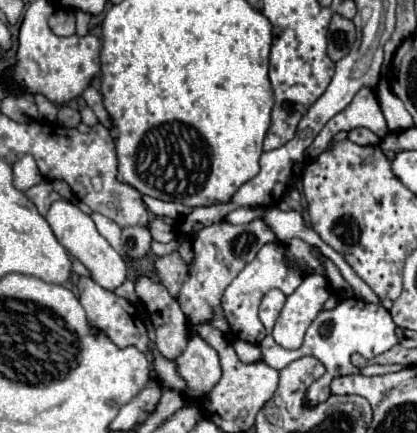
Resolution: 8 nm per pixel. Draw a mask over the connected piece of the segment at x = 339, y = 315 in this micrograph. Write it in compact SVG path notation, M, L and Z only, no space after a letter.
M270 290L260 304L260 320L266 328L266 338L260 342L262 348L262 360L266 364L270 364L276 370L282 370L284 366L288 366L290 362L302 358L302 356L312 356L316 360L320 360L326 368L326 374L314 382L308 390L308 402L310 404L318 404L324 402L330 396L330 382L338 376L346 376L346 374L358 374L360 370L350 362L350 356L354 352L362 354L364 358L374 358L386 350L390 350L394 344L398 344L398 336L396 336L396 324L392 322L392 316L386 308L364 302L360 298L346 298L340 300L336 304L336 308L332 310L320 310L320 314L314 318L312 326L306 332L304 344L298 350L284 350L282 346L278 346L272 338L272 328L274 328L274 318L270 320L268 314L280 314L284 306L284 294L280 290Z

